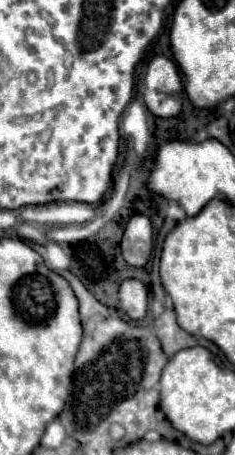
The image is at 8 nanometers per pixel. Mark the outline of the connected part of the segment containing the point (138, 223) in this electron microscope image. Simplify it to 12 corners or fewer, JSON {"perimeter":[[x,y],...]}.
{"perimeter":[[148,216],[130,218],[122,256],[130,266],[144,266],[152,252]]}

